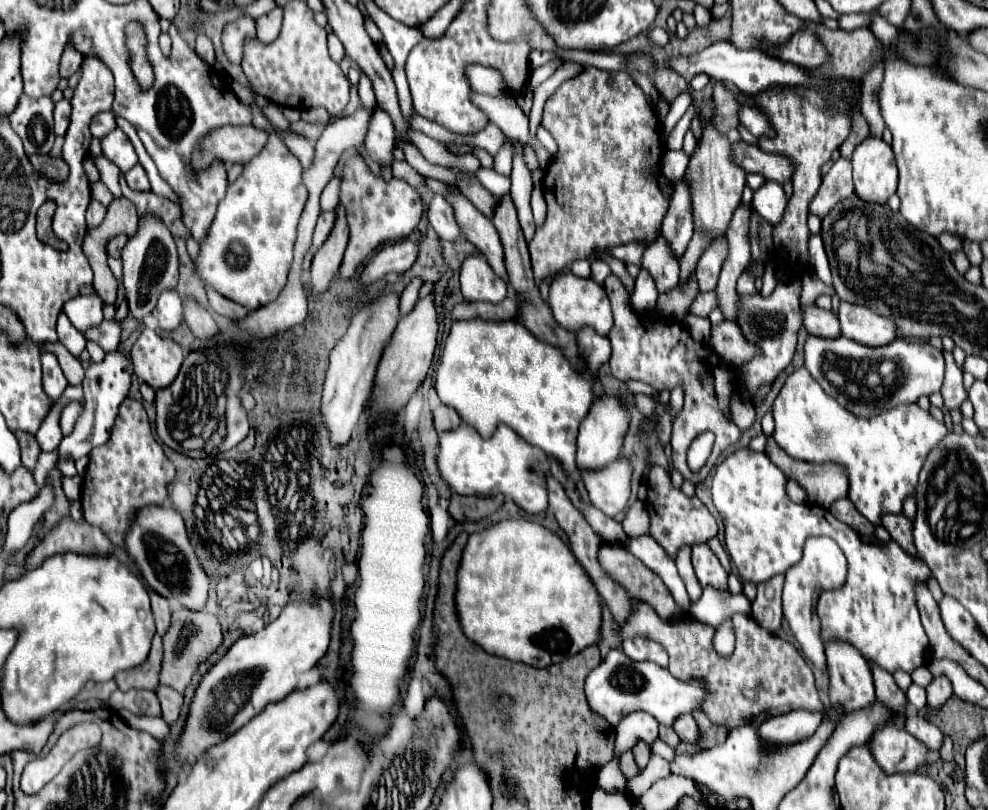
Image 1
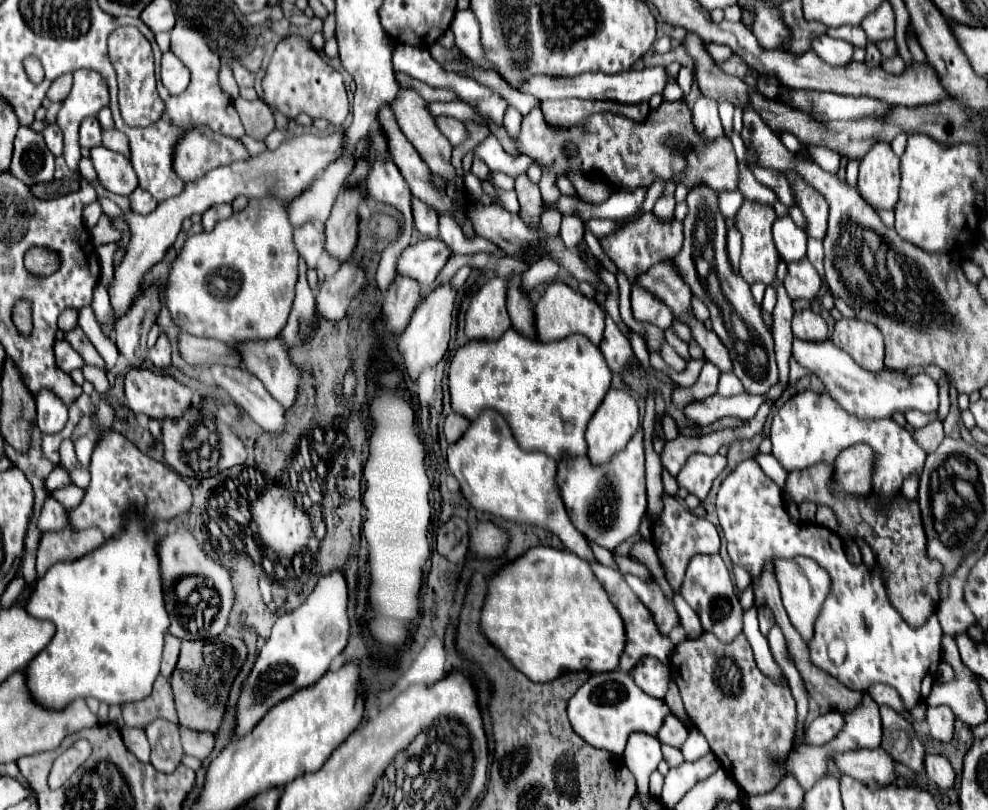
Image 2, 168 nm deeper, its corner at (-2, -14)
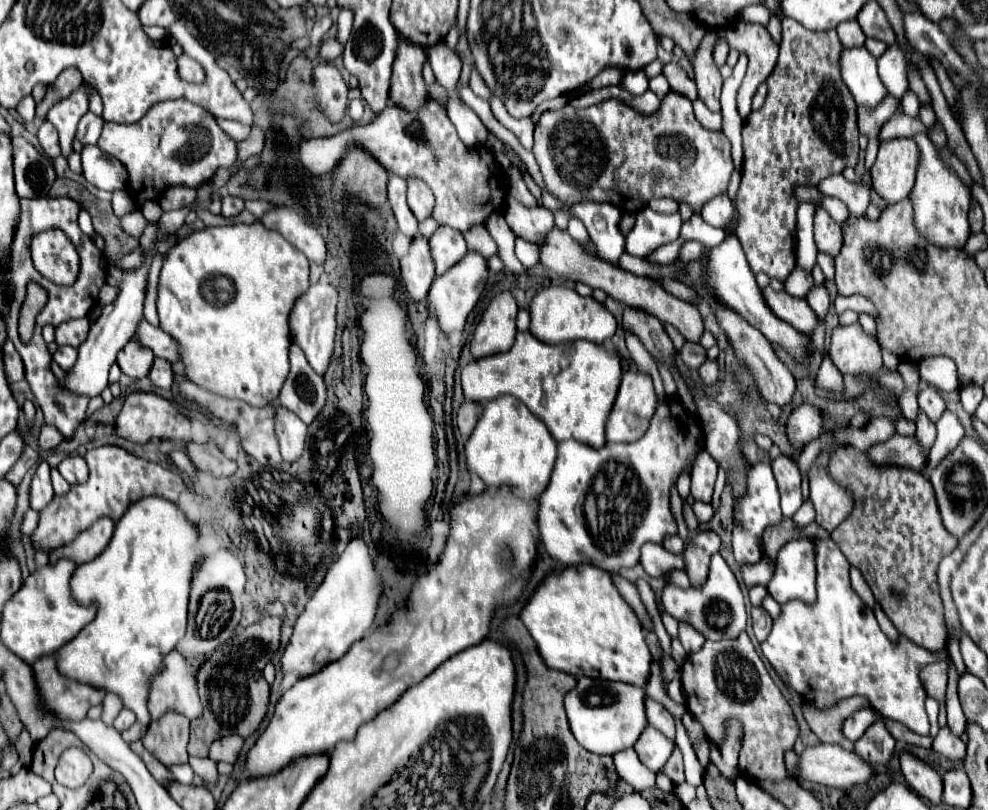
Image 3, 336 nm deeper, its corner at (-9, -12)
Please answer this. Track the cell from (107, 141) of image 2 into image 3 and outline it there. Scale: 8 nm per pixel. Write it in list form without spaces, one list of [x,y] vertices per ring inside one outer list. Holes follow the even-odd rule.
[[[185,99],[159,101],[131,125],[107,121],[97,145],[127,167],[127,193],[137,205],[143,205],[149,197],[159,197],[171,185],[197,189],[221,167],[233,167],[237,161],[237,143],[217,125],[209,111]]]

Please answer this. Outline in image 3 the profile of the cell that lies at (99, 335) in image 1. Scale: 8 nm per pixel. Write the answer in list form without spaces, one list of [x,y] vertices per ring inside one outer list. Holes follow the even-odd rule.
[[[85,317],[77,321],[65,321],[57,327],[55,341],[57,345],[71,345],[77,349],[85,341],[87,331],[89,331],[89,321]]]

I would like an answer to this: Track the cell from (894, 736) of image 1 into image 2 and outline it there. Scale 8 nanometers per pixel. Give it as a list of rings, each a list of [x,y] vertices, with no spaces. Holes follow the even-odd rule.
[[[878,747],[874,751],[844,751],[834,755],[834,765],[842,775],[848,775],[870,789],[890,785],[894,779],[894,761]]]

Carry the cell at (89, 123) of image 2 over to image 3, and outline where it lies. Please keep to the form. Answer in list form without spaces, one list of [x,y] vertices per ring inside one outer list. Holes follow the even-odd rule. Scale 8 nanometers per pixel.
[[[91,111],[85,113],[79,121],[79,129],[77,129],[77,139],[83,145],[95,145],[99,141],[101,135],[101,127],[103,127],[103,119],[93,115]]]

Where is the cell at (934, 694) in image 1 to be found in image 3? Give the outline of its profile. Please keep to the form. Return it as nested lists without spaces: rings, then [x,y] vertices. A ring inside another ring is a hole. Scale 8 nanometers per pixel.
[[[941,727],[935,741],[933,741],[933,749],[941,755],[945,755],[947,759],[959,759],[963,761],[965,757],[965,743],[961,741],[961,737],[957,737],[955,733],[951,733],[949,727]]]

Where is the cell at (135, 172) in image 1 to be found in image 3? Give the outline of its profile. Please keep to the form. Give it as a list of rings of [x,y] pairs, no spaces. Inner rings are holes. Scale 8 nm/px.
[[[155,199],[145,201],[141,211],[143,211],[143,215],[145,215],[145,219],[147,219],[147,221],[159,221],[159,217],[161,217],[161,213],[163,213],[163,209],[161,209],[159,201],[155,201]]]

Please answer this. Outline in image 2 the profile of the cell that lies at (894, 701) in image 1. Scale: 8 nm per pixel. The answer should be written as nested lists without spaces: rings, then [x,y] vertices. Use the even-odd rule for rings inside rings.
[[[882,705],[880,707],[882,715],[882,727],[884,727],[884,737],[882,737],[882,749],[896,761],[906,767],[910,767],[914,773],[924,773],[924,747],[916,739],[914,727],[898,715],[894,709]]]

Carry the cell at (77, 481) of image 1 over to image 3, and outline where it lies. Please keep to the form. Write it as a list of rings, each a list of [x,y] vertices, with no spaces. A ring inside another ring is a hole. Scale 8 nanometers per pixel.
[[[51,469],[51,481],[53,481],[53,489],[55,489],[55,495],[63,495],[71,489],[71,485],[59,475],[57,469]]]

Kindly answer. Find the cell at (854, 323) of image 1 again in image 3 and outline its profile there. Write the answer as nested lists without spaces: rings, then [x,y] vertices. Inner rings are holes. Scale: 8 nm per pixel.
[[[859,323],[833,329],[829,355],[843,375],[875,375],[883,367],[883,351],[877,337],[865,333]]]

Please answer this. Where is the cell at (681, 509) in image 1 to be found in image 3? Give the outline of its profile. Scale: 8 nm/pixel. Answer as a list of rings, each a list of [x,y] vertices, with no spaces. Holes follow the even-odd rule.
[[[713,529],[699,531],[681,553],[685,561],[685,571],[691,579],[691,585],[703,585],[709,573],[709,559],[721,547],[721,535]]]

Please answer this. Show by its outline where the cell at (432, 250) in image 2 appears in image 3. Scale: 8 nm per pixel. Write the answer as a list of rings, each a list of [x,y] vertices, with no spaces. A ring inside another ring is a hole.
[[[451,227],[437,229],[433,233],[433,237],[429,239],[429,249],[431,249],[431,257],[435,263],[435,275],[437,277],[441,273],[449,271],[467,253],[465,239],[463,239],[461,231],[451,229]]]

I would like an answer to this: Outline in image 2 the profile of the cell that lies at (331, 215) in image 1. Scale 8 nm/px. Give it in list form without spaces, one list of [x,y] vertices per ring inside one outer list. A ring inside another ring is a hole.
[[[304,223],[302,227],[294,229],[294,243],[300,253],[300,257],[306,261],[310,269],[316,267],[318,257],[322,255],[322,233],[316,231],[310,223]]]

